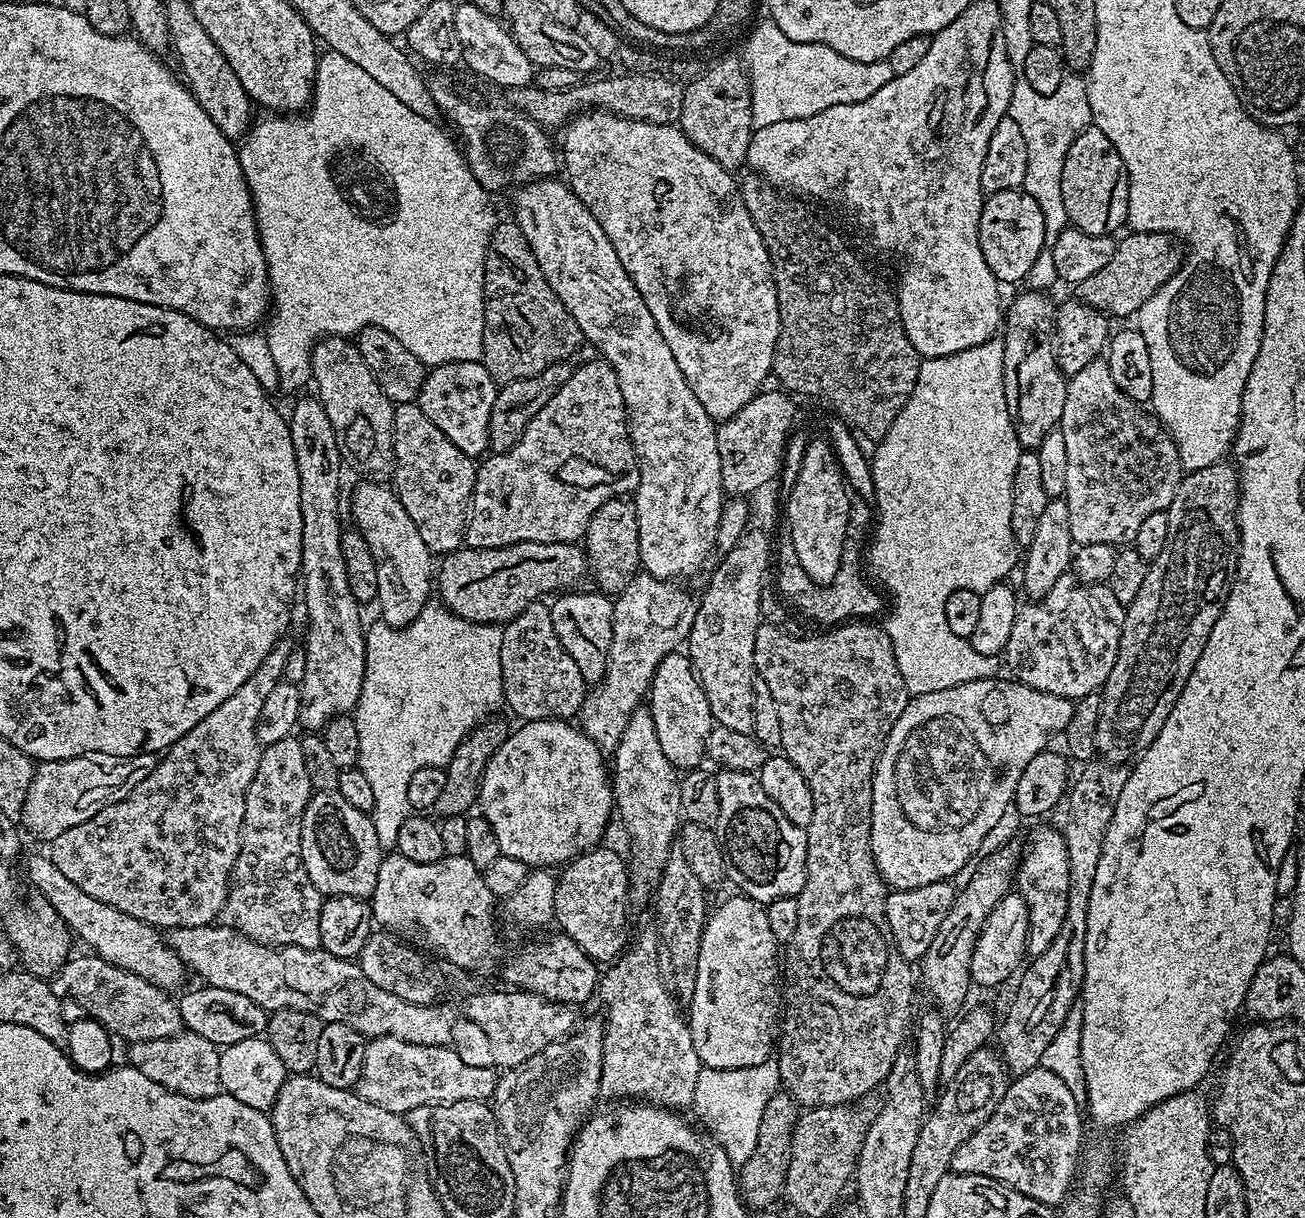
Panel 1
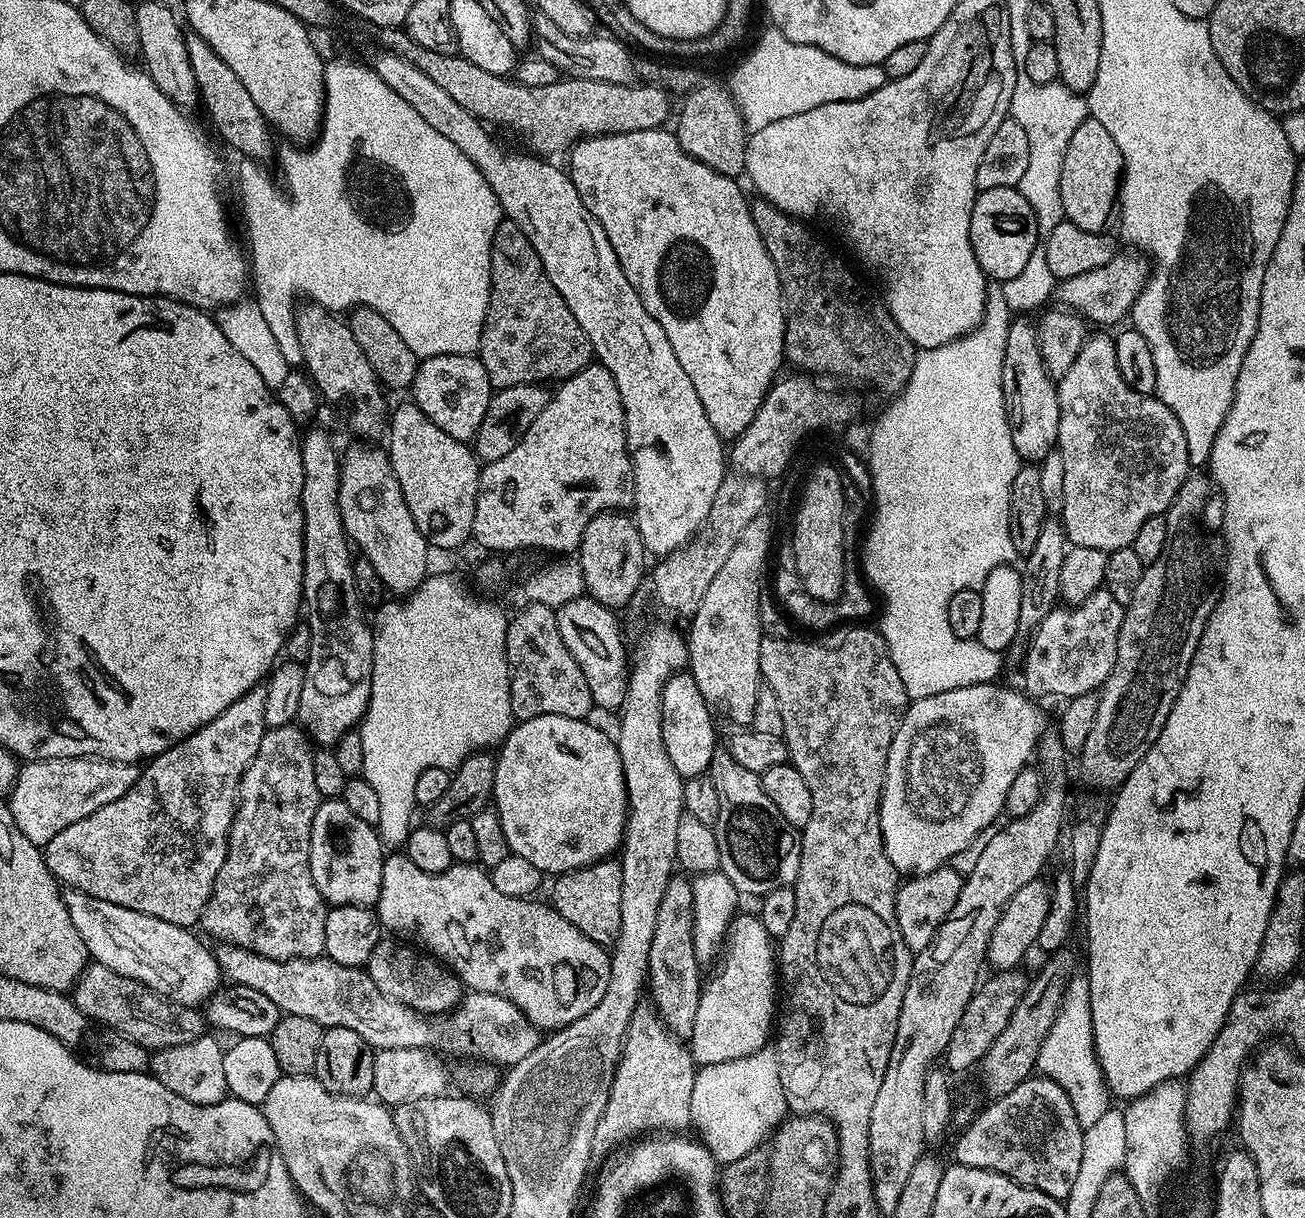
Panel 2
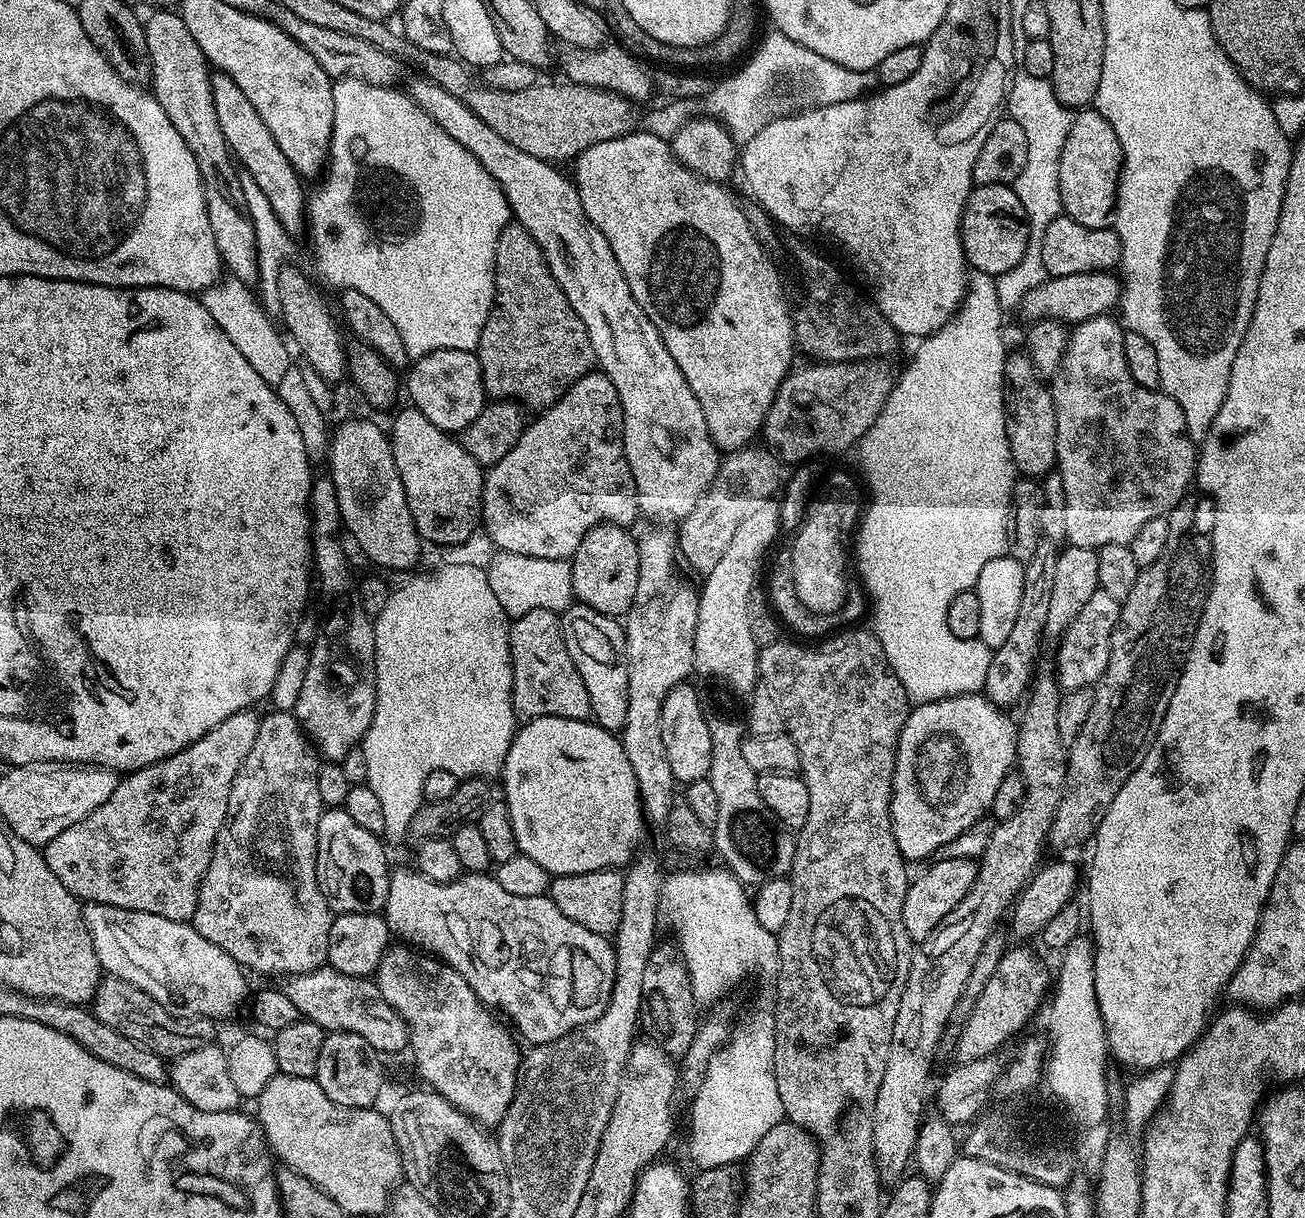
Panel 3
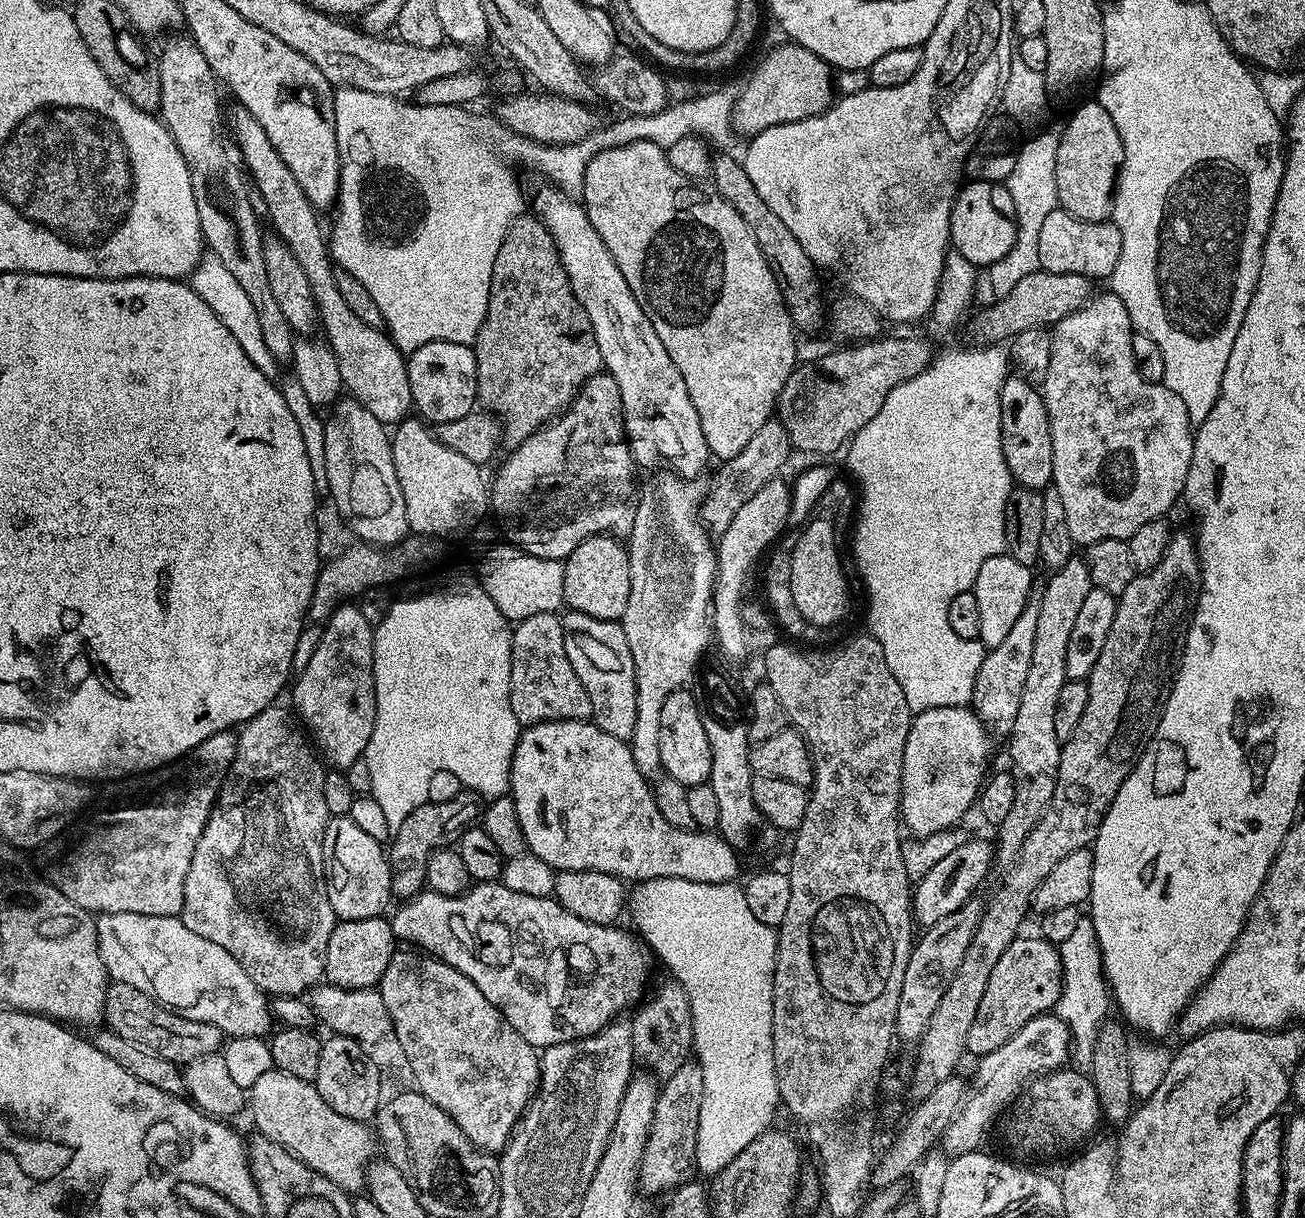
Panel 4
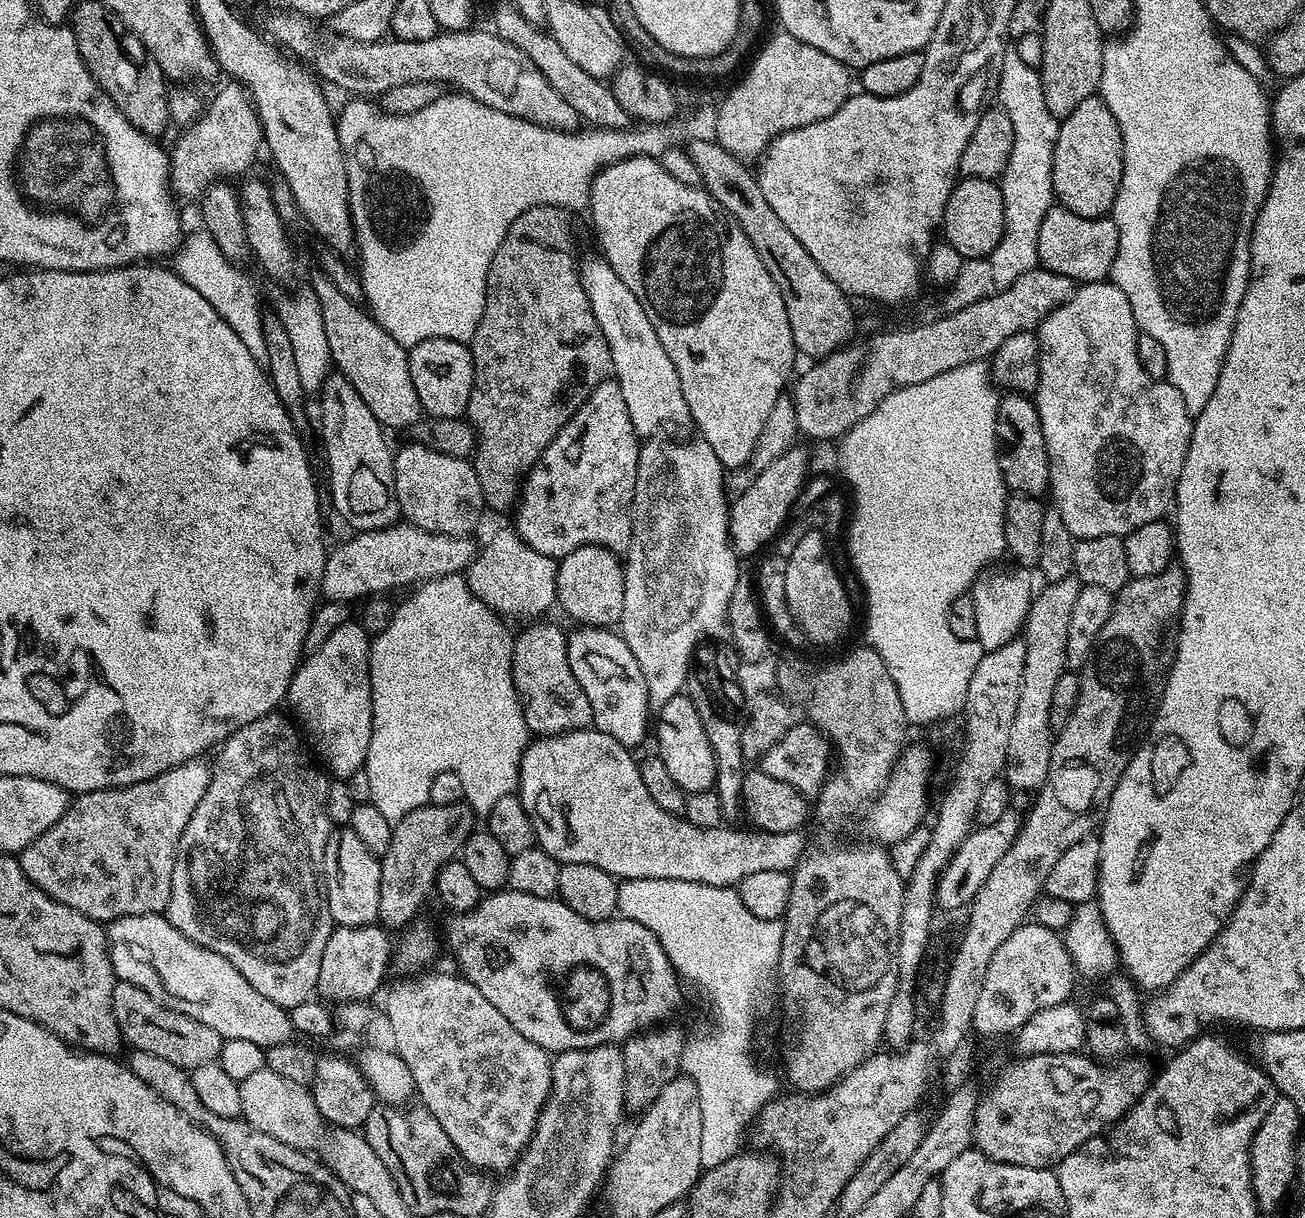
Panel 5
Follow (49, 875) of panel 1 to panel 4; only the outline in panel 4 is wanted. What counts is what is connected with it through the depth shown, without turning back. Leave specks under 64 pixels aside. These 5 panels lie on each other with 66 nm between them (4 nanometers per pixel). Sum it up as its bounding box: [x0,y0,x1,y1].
[95,914,274,1038]

